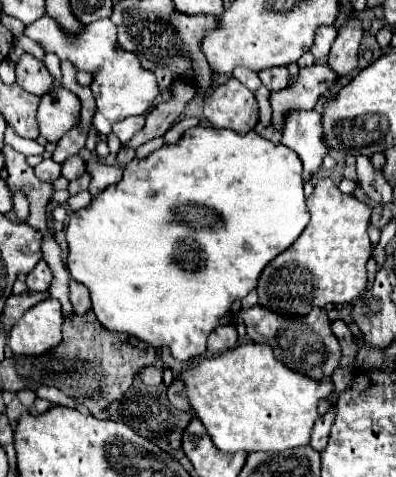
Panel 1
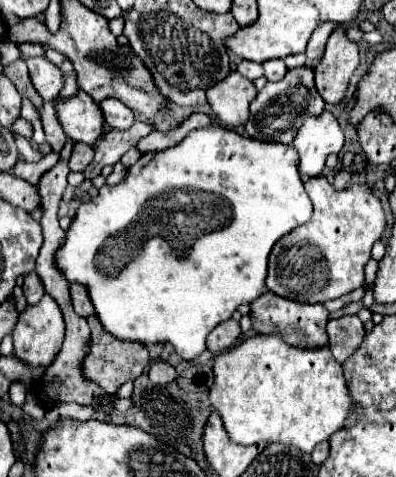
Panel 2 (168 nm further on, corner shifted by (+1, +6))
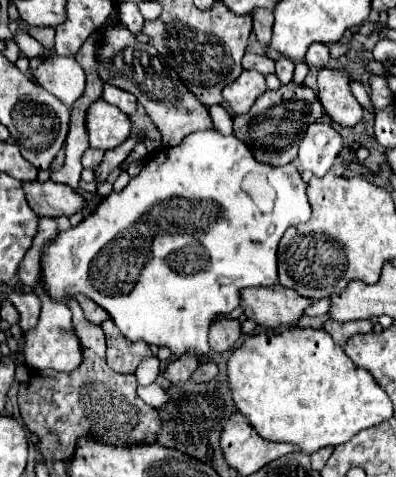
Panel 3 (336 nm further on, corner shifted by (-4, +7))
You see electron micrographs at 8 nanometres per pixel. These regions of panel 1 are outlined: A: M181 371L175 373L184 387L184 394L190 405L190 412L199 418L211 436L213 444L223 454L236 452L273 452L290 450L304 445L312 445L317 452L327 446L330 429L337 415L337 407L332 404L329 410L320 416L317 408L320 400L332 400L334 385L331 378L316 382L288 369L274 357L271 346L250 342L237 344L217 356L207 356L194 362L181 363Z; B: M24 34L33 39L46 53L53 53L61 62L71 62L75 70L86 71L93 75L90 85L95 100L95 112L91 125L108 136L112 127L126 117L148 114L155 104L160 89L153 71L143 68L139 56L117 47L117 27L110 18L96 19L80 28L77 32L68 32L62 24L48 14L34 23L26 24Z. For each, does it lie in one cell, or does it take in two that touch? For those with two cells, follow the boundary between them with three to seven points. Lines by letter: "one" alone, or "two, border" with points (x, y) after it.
A: two, border (319, 415), (310, 430), (310, 444)
B: one

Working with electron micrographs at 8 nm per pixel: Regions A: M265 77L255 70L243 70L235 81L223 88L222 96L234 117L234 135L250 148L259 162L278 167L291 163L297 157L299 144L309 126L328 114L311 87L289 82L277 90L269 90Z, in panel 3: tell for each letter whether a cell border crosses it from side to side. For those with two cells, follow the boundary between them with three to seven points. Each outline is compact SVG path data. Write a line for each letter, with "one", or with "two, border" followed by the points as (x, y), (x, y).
A: two, border (267, 88), (245, 113), (233, 116)

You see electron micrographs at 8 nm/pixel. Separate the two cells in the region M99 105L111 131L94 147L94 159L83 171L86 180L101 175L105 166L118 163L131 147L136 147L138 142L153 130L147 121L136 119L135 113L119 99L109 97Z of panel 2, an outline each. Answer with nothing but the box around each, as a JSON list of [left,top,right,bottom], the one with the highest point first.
[[99,97,136,129],[83,119,153,180]]

